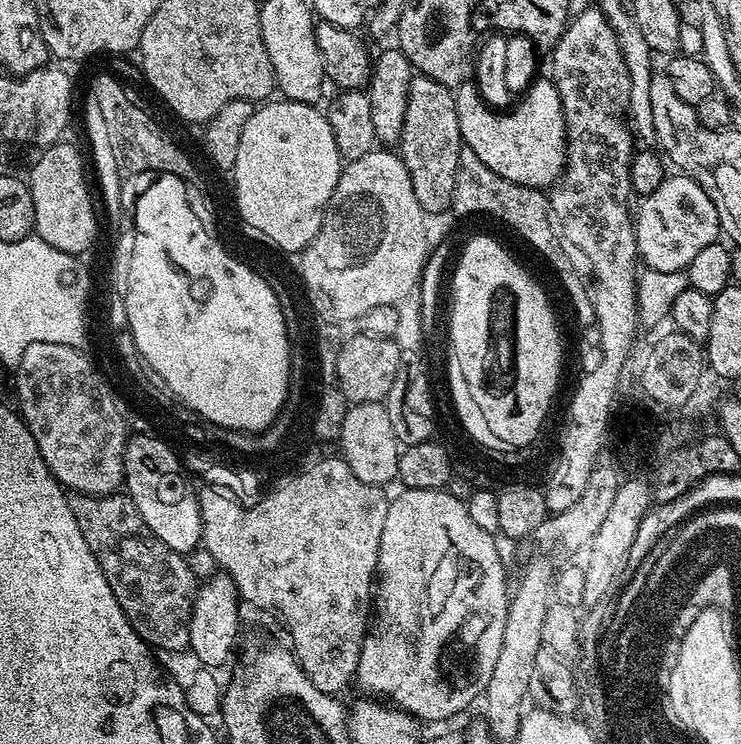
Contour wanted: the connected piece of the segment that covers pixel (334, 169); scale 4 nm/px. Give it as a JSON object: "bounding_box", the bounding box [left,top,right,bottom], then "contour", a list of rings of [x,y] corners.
{"bounding_box":[234,98,342,254],"contour":[[[283,98],[261,103],[238,141],[240,164],[234,162],[241,210],[256,223],[256,228],[264,228],[268,244],[277,244],[282,251],[293,254],[303,252],[318,234],[342,167],[334,130],[330,130],[327,115],[318,109],[316,104]]]}

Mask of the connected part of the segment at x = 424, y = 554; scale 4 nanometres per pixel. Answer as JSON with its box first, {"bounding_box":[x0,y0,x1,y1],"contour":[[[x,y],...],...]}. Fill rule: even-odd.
{"bounding_box":[355,488,510,721],"contour":[[[410,488],[401,491],[397,500],[393,499],[388,506],[386,522],[382,526],[382,542],[378,546],[378,562],[376,571],[378,583],[374,588],[374,623],[369,627],[360,647],[360,661],[356,667],[355,683],[360,683],[361,693],[383,698],[387,703],[401,708],[402,711],[415,716],[417,721],[448,720],[459,714],[463,708],[471,706],[484,695],[490,682],[490,674],[494,674],[494,665],[498,662],[498,653],[502,650],[502,630],[506,630],[506,614],[510,599],[510,584],[504,573],[504,560],[500,557],[500,548],[496,545],[497,537],[491,532],[481,530],[470,518],[470,510],[465,501],[454,498],[447,490],[418,490]]]}

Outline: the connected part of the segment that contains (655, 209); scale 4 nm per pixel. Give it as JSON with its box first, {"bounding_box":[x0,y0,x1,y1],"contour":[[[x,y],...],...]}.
{"bounding_box":[634,174,721,273],"contour":[[[683,174],[672,175],[665,177],[653,194],[643,197],[634,218],[637,255],[645,267],[659,273],[685,271],[694,257],[715,243],[721,233],[717,210],[700,184]]]}

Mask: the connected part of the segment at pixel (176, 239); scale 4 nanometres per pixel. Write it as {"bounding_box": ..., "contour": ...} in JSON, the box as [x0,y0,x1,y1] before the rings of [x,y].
{"bounding_box":[124,172,289,433],"contour":[[[161,172],[159,174],[153,175],[151,177],[152,180],[148,185],[145,186],[144,189],[140,192],[140,197],[136,200],[136,233],[132,236],[132,248],[130,244],[130,251],[126,256],[126,279],[124,281],[124,300],[125,300],[125,314],[127,316],[127,328],[131,332],[131,343],[136,343],[136,348],[140,353],[138,353],[139,359],[143,361],[145,365],[155,375],[160,375],[158,378],[159,383],[163,385],[165,389],[172,396],[176,398],[179,403],[183,404],[185,407],[192,410],[196,416],[199,417],[202,421],[207,421],[209,424],[216,424],[218,427],[224,428],[235,428],[238,431],[244,431],[248,433],[261,433],[271,422],[276,418],[280,413],[280,409],[283,407],[285,400],[288,397],[288,384],[289,384],[289,344],[287,338],[287,324],[284,321],[284,316],[282,314],[282,306],[279,304],[278,298],[275,296],[274,291],[270,290],[270,286],[268,285],[267,279],[263,275],[261,277],[258,273],[255,272],[254,269],[251,268],[248,264],[243,264],[240,260],[235,260],[234,257],[231,256],[230,253],[227,252],[226,249],[223,248],[222,245],[219,244],[218,241],[215,240],[214,237],[211,236],[210,233],[204,229],[205,221],[202,219],[202,216],[199,211],[194,207],[193,201],[190,199],[190,189],[185,186],[182,182],[182,178],[178,178],[174,174],[170,174],[169,172]]]}

